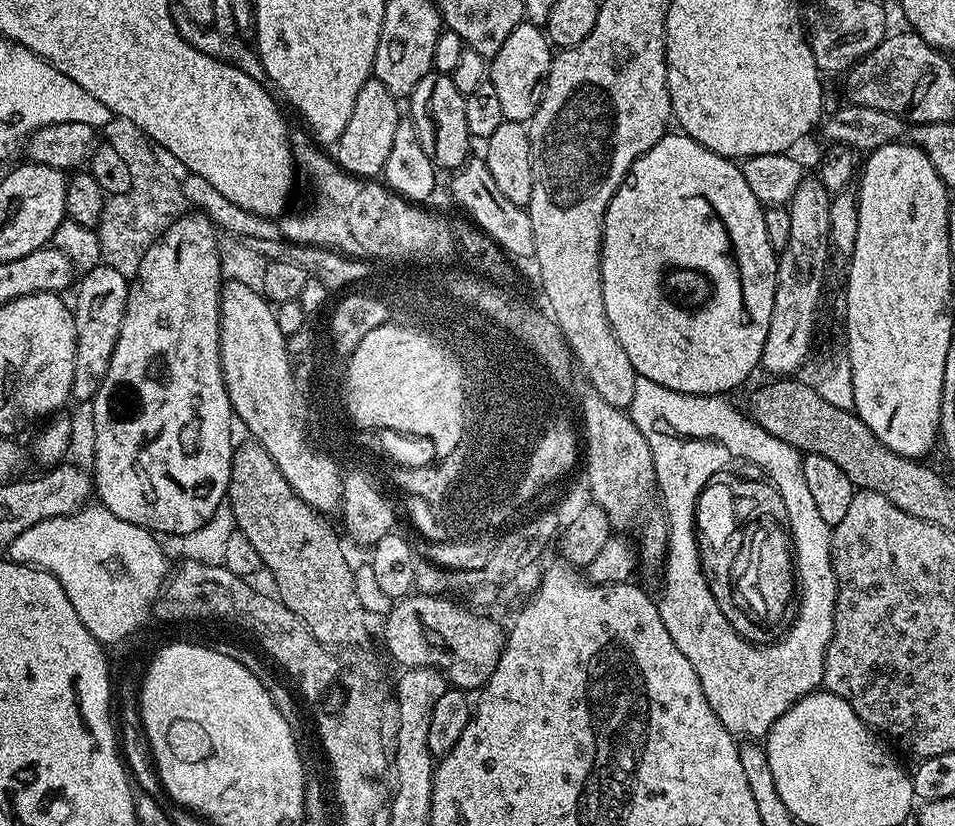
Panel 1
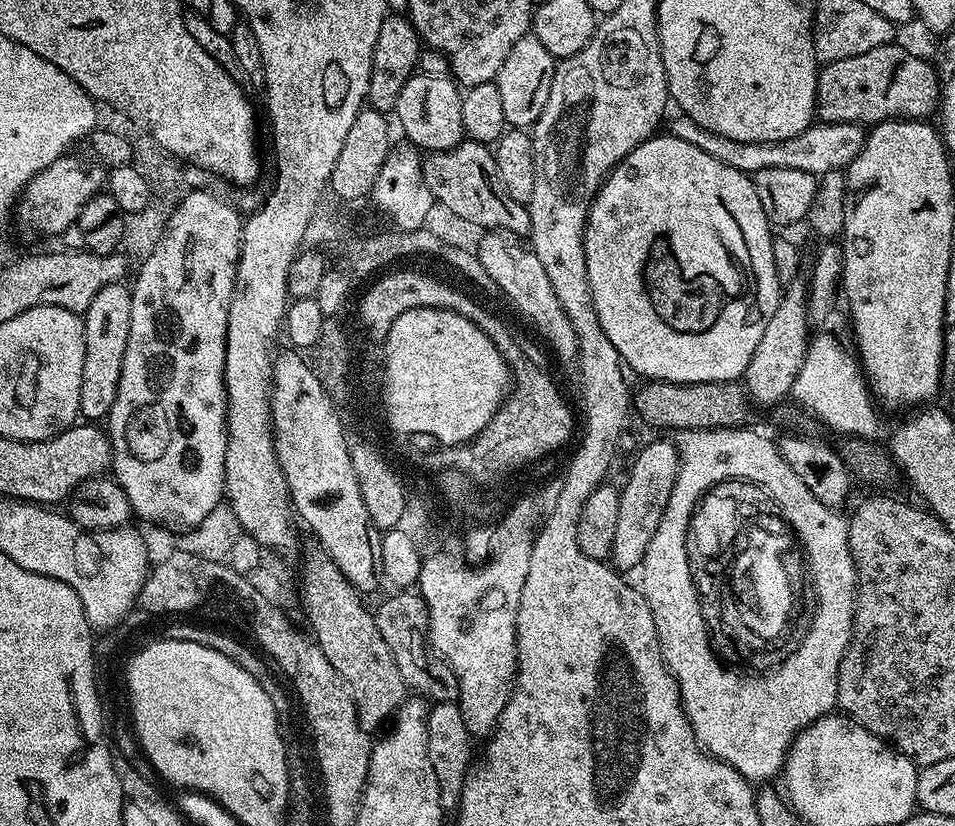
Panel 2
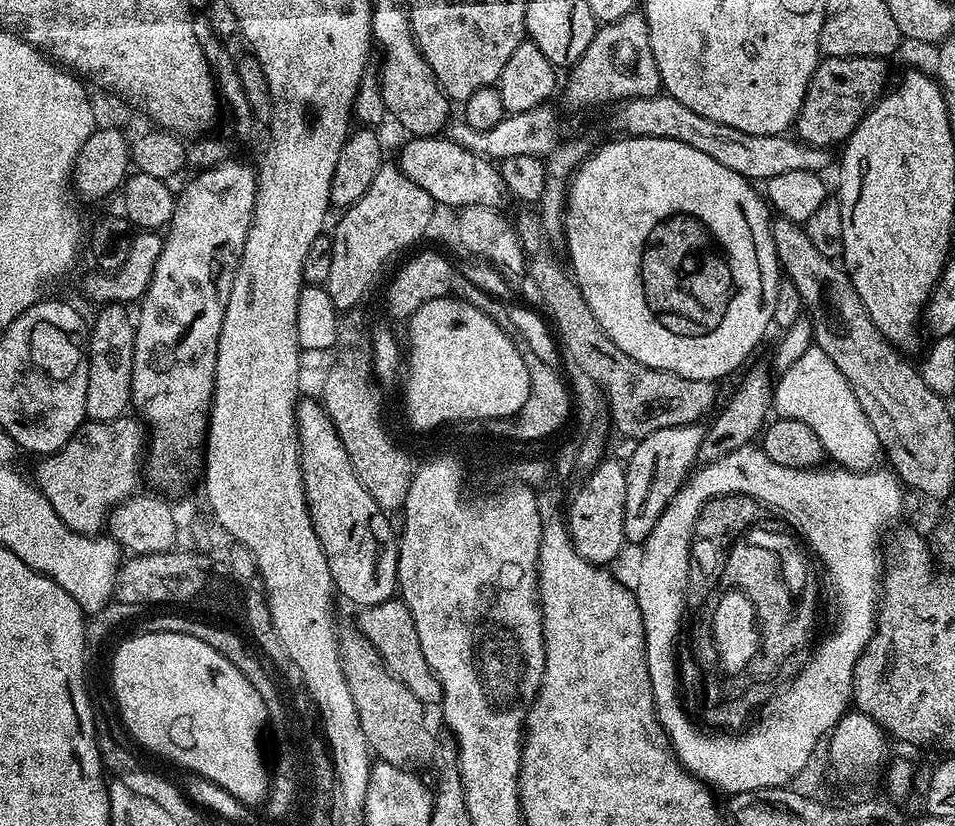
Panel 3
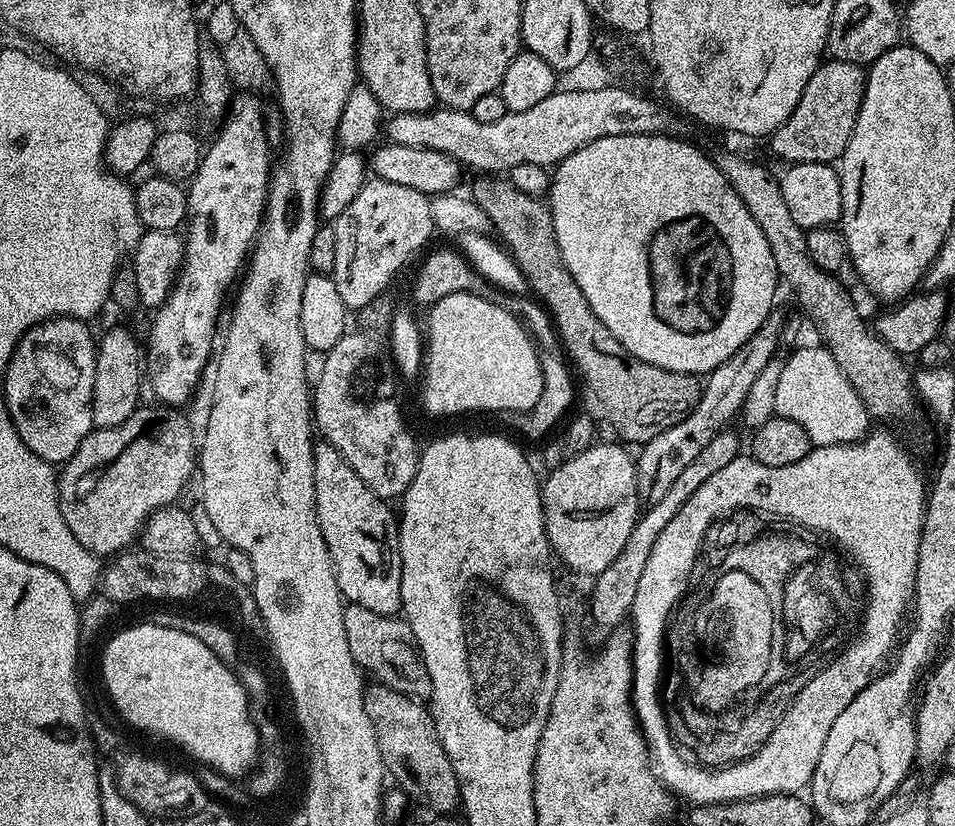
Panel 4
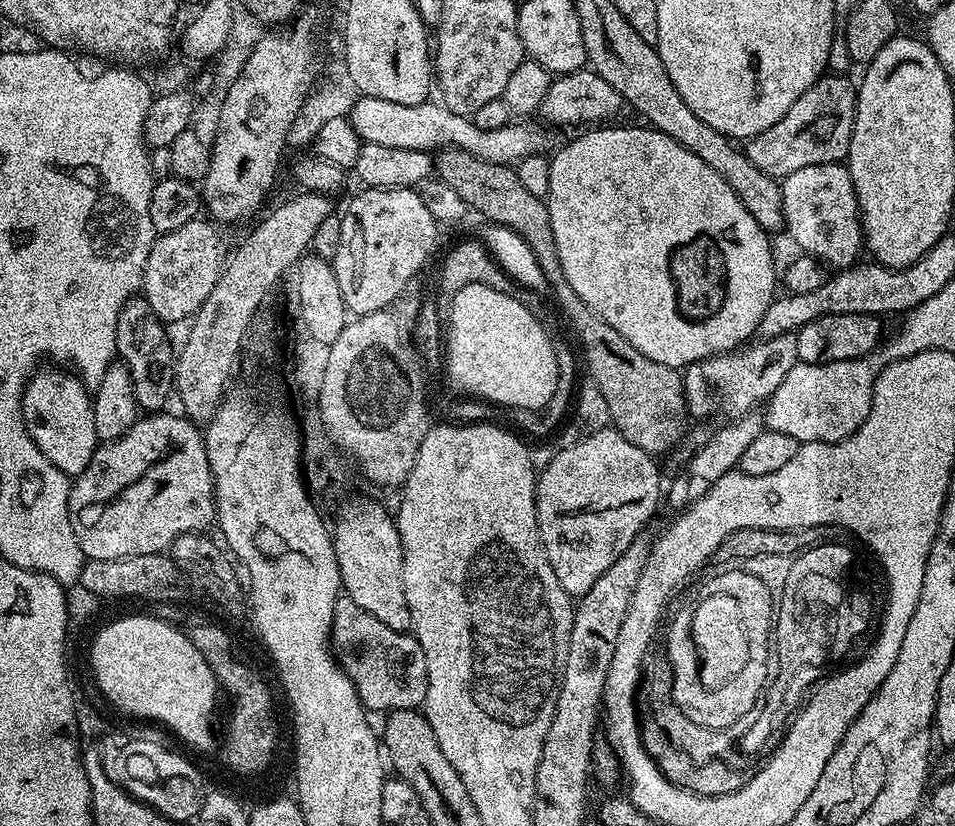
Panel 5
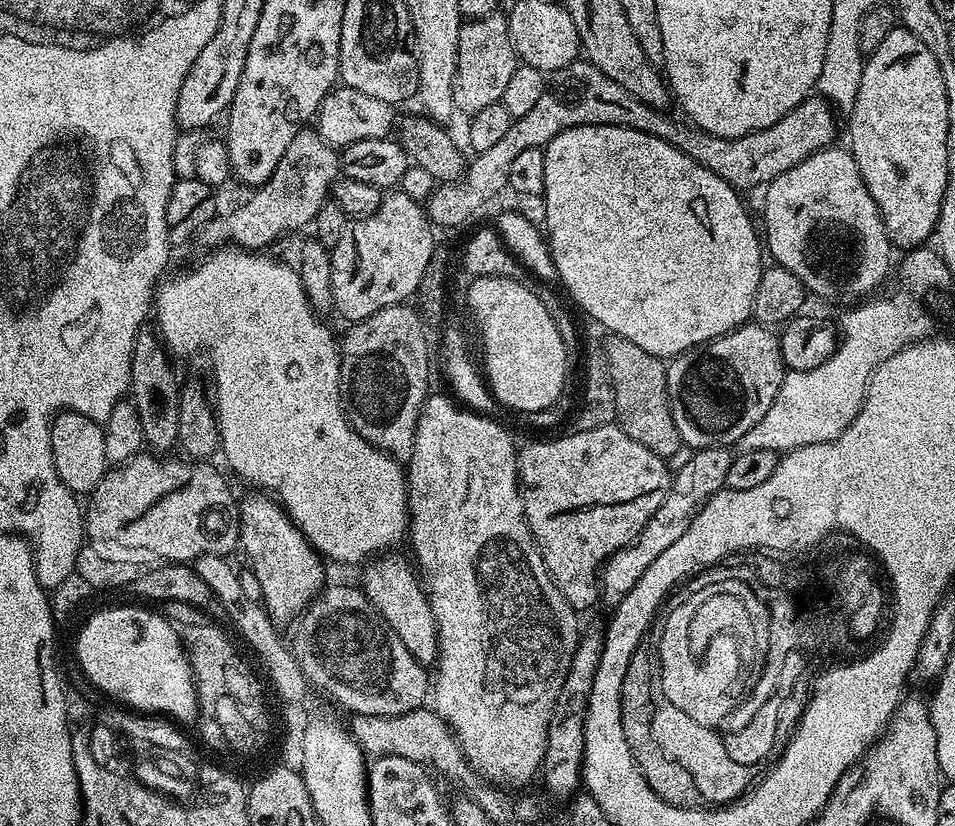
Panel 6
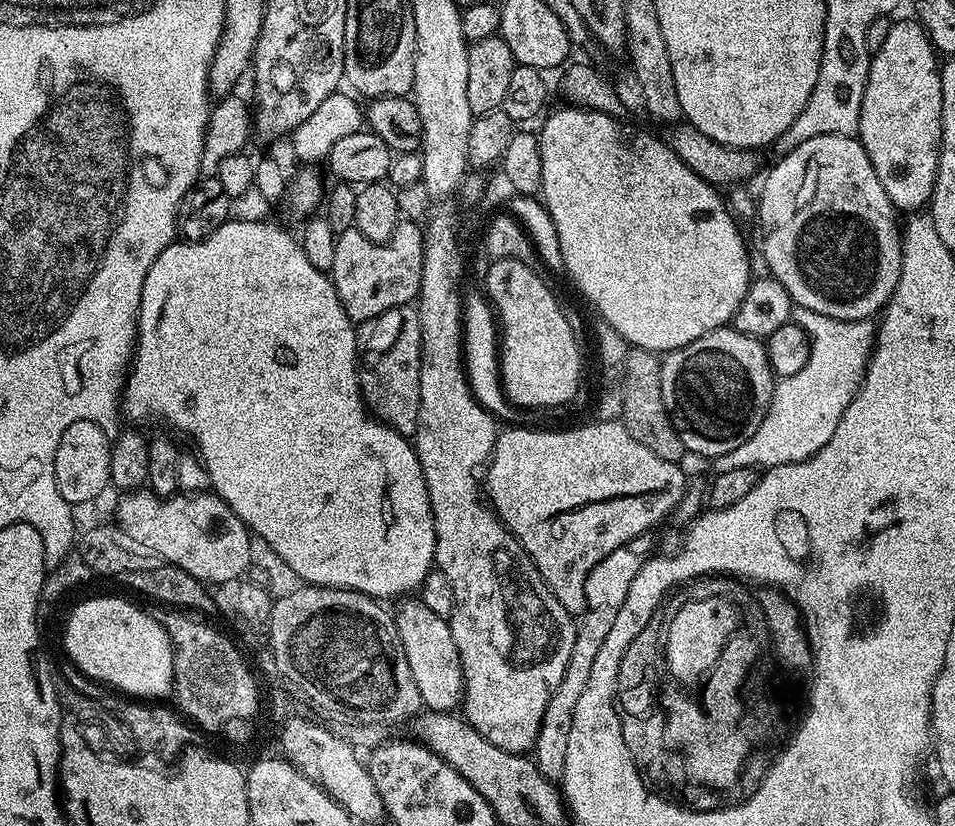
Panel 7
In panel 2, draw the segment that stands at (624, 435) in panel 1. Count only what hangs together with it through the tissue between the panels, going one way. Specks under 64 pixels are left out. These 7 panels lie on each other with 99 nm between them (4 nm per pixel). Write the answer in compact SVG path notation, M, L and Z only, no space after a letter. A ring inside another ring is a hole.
M488 230L480 240L477 256L497 289L512 299L513 306L536 327L533 329L538 335L550 338L550 344L559 349L564 363L572 364L578 356L578 338L574 334L574 326L570 326L570 318L566 318L566 310L562 310L562 302L558 302L554 286L550 286L550 277L542 267L542 262L538 262L538 254L534 254L531 246L513 232Z

